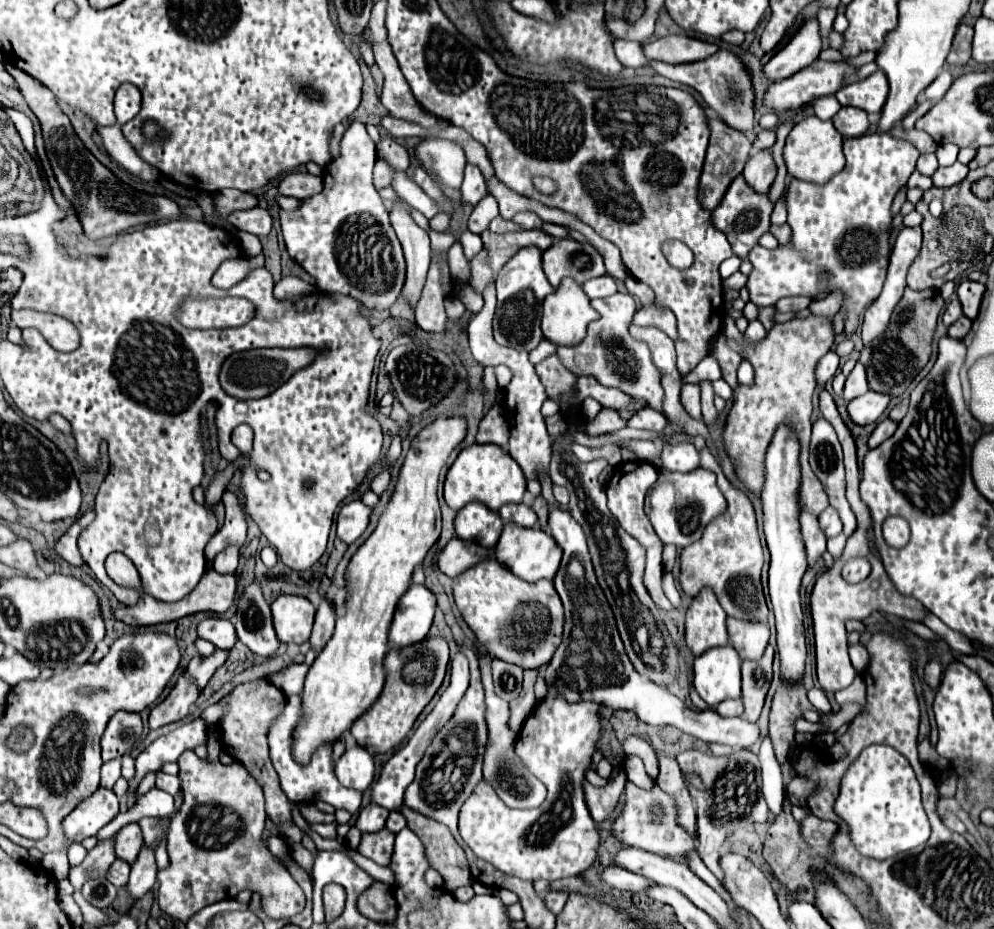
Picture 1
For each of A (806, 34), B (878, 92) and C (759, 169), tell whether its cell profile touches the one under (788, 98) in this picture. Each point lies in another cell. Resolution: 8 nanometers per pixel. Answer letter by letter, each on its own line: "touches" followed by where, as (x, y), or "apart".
A: touches (795, 72)
B: touches (838, 89)
C: apart

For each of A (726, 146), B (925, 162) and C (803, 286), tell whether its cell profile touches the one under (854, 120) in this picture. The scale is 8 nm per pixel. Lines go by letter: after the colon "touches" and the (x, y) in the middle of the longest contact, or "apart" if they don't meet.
A: apart
B: apart
C: touches (855, 136)

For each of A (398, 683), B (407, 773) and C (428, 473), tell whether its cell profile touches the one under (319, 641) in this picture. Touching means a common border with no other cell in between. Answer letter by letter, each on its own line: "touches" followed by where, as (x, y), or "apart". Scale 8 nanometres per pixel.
A: apart
B: apart
C: touches (330, 637)

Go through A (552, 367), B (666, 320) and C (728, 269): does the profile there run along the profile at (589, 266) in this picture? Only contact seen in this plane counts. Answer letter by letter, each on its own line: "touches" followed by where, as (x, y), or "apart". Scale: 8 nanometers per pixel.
A: apart
B: apart
C: apart

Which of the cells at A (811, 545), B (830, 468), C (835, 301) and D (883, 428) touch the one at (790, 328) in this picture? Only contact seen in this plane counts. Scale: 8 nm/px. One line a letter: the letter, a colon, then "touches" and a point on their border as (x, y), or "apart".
A: touches (810, 512)
B: touches (812, 469)
C: touches (822, 316)
D: apart

